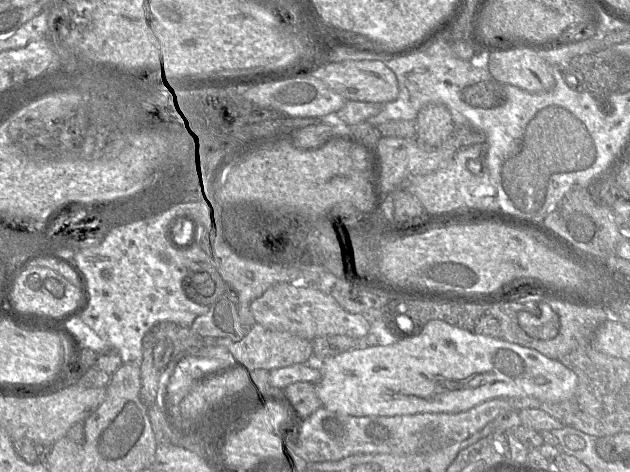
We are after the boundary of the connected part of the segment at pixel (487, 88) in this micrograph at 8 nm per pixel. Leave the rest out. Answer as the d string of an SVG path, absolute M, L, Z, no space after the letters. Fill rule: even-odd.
M493 78L468 85L462 91L462 98L472 106L495 108L505 104L505 85Z

